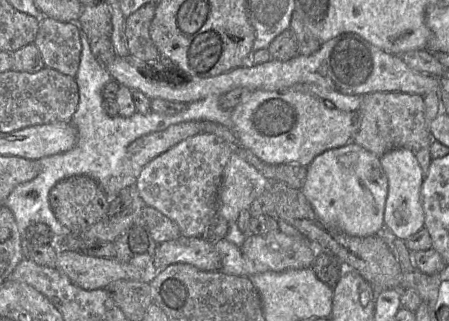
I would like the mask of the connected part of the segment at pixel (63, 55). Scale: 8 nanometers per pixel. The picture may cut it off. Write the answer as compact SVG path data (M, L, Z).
M43 16L34 41L46 67L75 77L82 50L77 22L64 22Z

